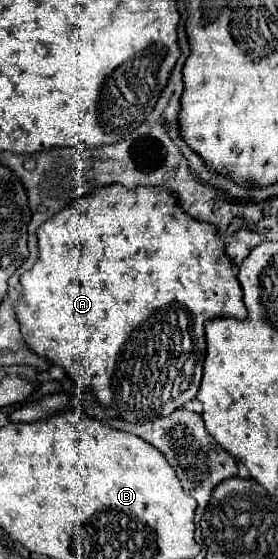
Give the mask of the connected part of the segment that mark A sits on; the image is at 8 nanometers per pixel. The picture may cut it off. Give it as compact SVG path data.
M112 183L106 187L92 189L78 203L62 209L38 229L38 251L40 251L40 257L36 265L20 277L20 283L26 295L22 295L22 299L16 303L16 313L18 313L24 341L34 353L48 357L52 363L62 365L67 377L78 387L90 387L98 395L100 403L104 403L112 415L130 423L170 415L174 409L182 407L186 401L196 397L200 379L202 379L202 363L206 357L206 337L204 337L206 319L212 319L212 317L246 319L242 287L236 277L234 263L226 255L224 243L218 237L218 229L212 223L202 223L200 219L190 217L180 207L180 199L176 199L176 195L172 191L166 191L164 187L128 189L120 183Z

